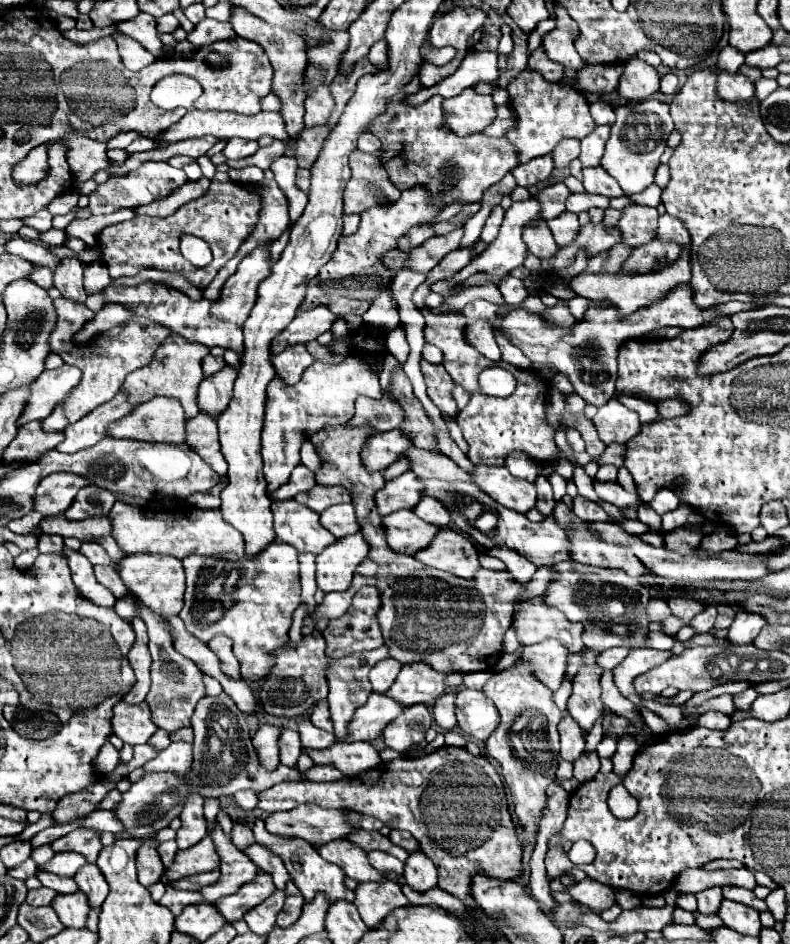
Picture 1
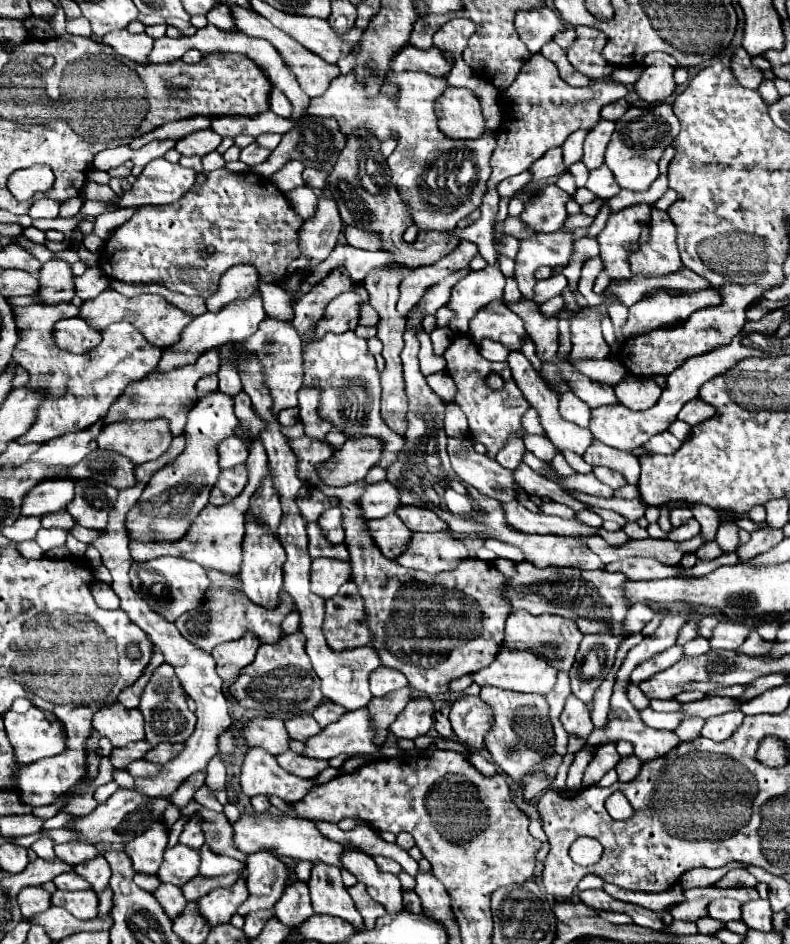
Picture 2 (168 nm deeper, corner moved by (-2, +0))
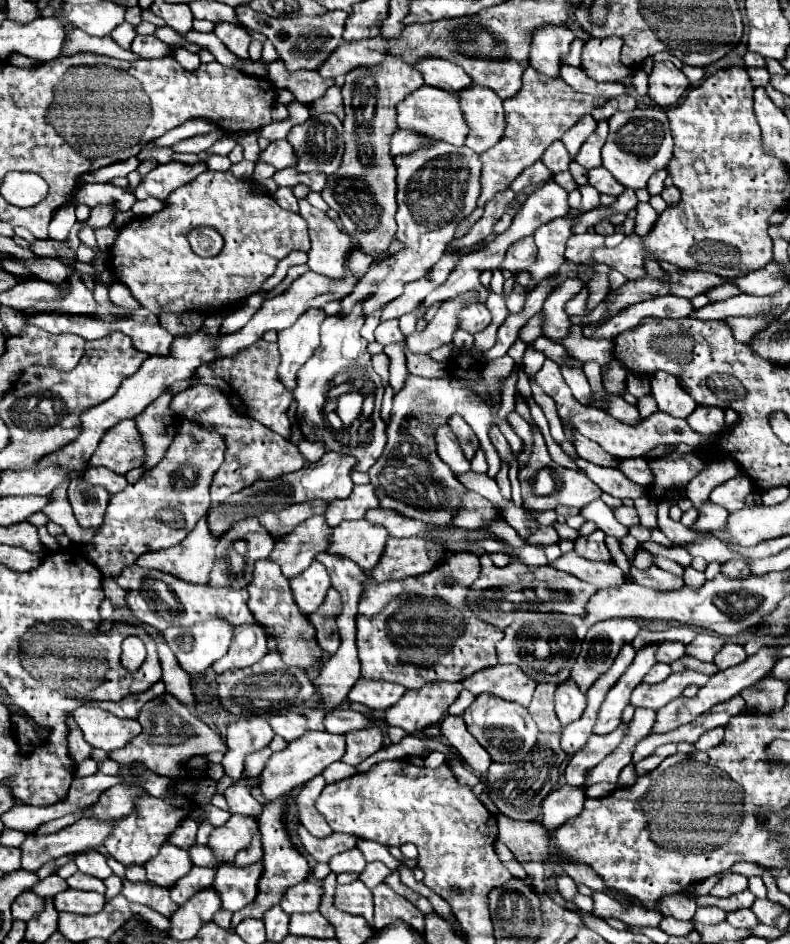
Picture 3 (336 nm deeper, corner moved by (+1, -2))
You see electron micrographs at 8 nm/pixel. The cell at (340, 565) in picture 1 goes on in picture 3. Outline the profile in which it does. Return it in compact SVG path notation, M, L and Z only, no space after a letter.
M313 561L307 571L297 575L289 583L291 583L291 589L293 589L295 603L299 605L299 609L305 615L311 615L323 603L329 587L331 587L329 575L319 561Z

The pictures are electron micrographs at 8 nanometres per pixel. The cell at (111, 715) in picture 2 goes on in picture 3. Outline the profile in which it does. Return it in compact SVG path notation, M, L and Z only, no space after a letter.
M89 703L71 711L71 719L83 731L85 741L103 751L121 749L141 733L137 719L119 719L95 705L89 707Z

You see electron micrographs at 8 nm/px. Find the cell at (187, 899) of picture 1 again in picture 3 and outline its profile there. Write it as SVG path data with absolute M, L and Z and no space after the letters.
M123 881L123 889L121 889L121 895L127 899L127 901L135 901L135 903L141 903L141 905L147 905L151 907L153 911L165 915L165 917L171 917L177 907L175 903L171 903L171 897L169 897L169 889L165 887L155 887L151 883L131 883L131 881Z

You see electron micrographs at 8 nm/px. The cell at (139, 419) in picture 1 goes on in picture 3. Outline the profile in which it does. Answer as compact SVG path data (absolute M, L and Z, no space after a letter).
M123 419L103 435L89 465L107 467L113 473L125 475L127 471L141 467L141 463L143 443L139 439L139 431L133 419Z

